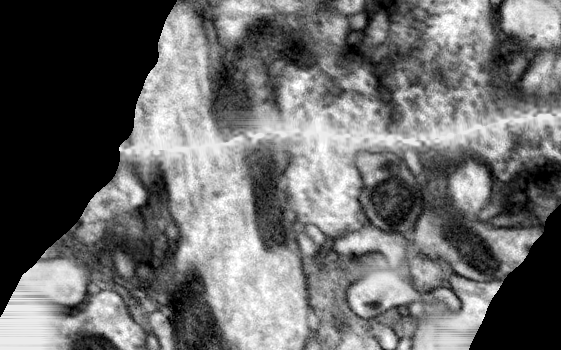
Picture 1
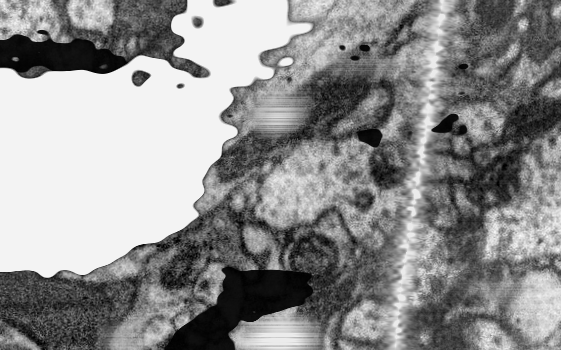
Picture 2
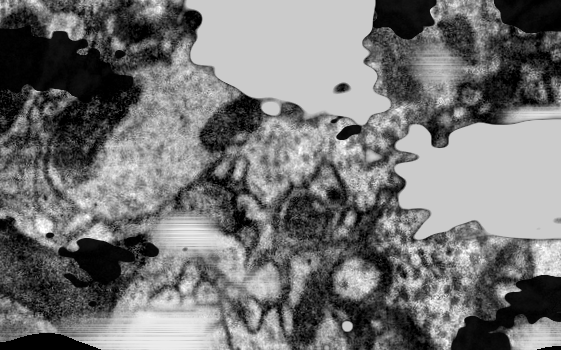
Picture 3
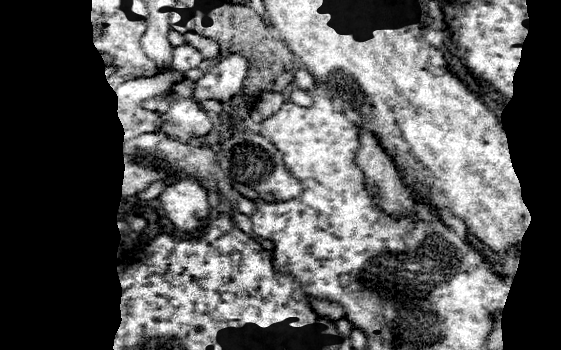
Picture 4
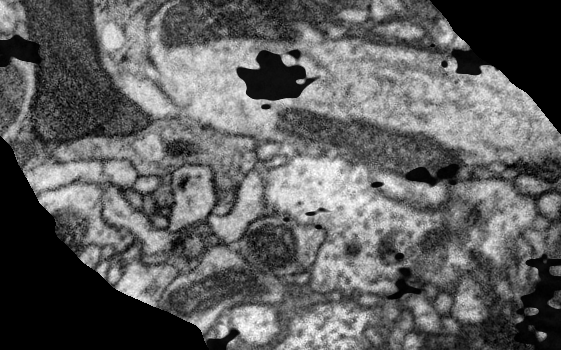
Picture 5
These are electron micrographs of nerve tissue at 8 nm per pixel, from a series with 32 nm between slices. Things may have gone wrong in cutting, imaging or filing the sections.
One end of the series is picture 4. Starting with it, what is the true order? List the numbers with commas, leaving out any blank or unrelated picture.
4, 3, 1, 5, 2

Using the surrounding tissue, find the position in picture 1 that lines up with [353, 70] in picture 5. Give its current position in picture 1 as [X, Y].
[200, 196]

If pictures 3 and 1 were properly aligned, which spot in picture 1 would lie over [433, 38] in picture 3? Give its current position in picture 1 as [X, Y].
[282, 5]

